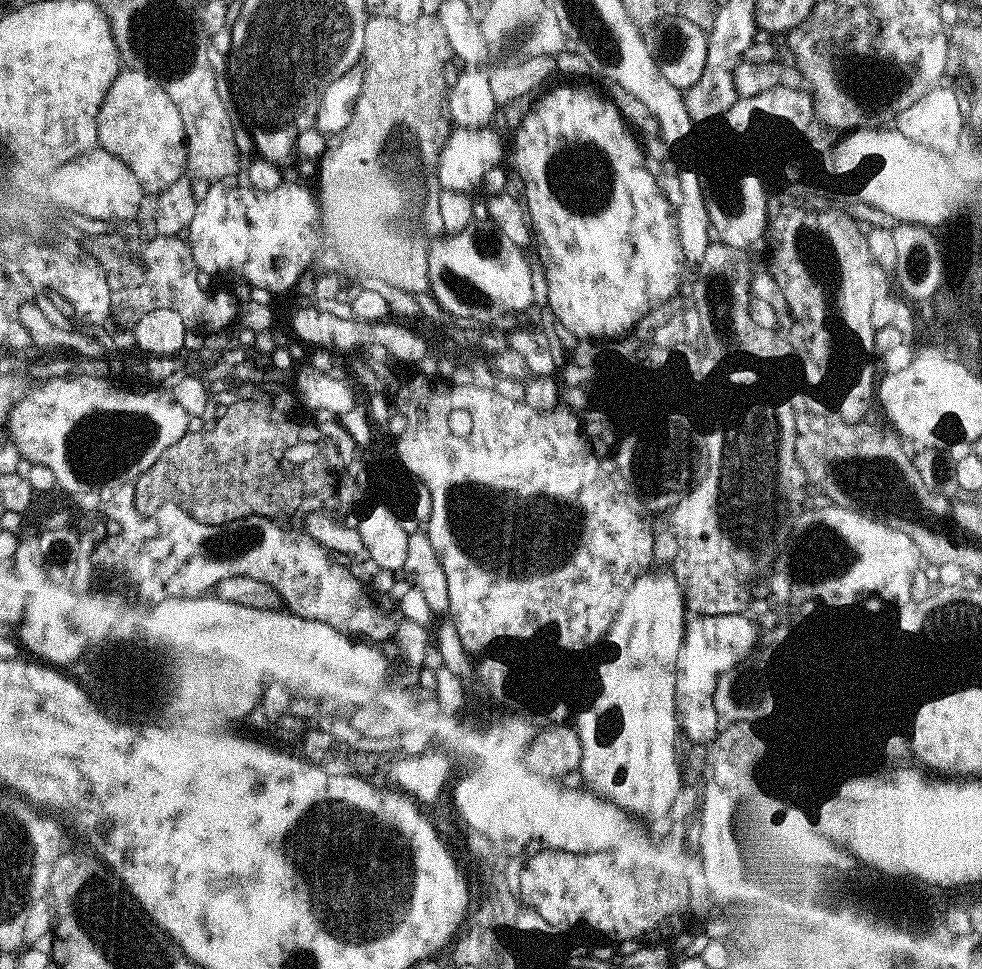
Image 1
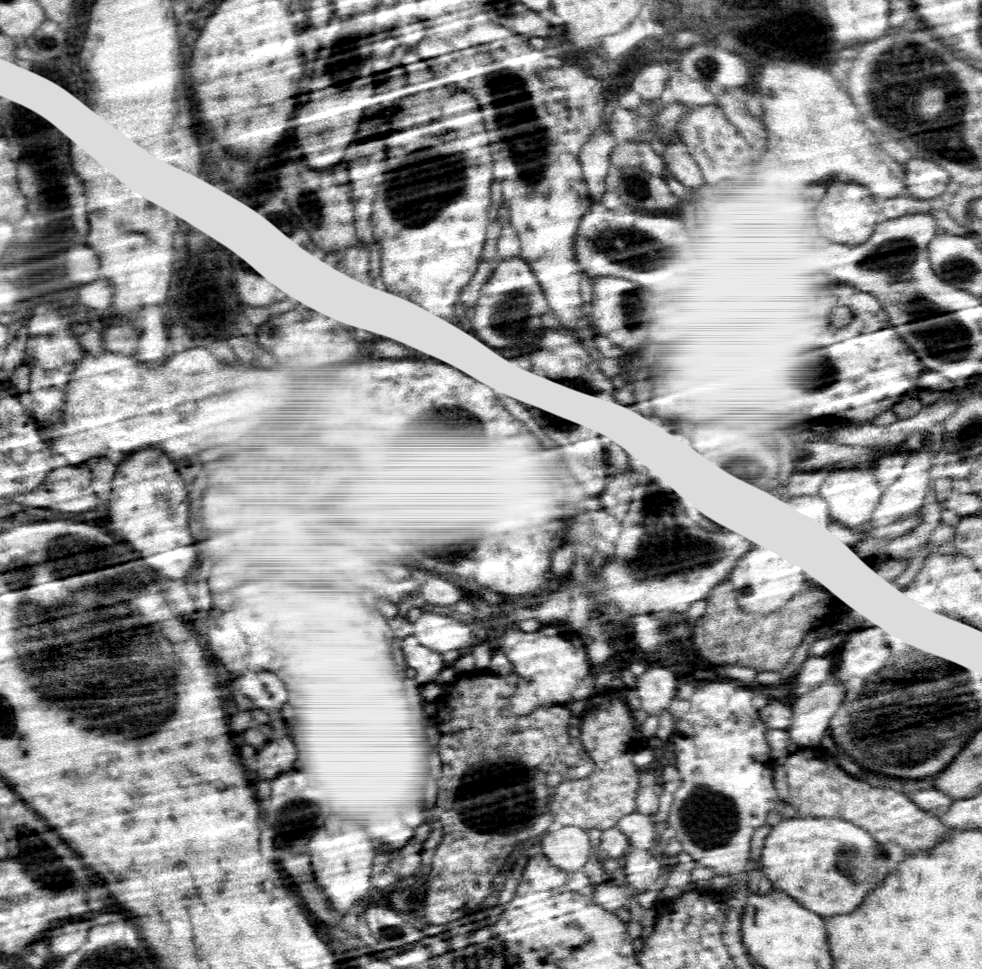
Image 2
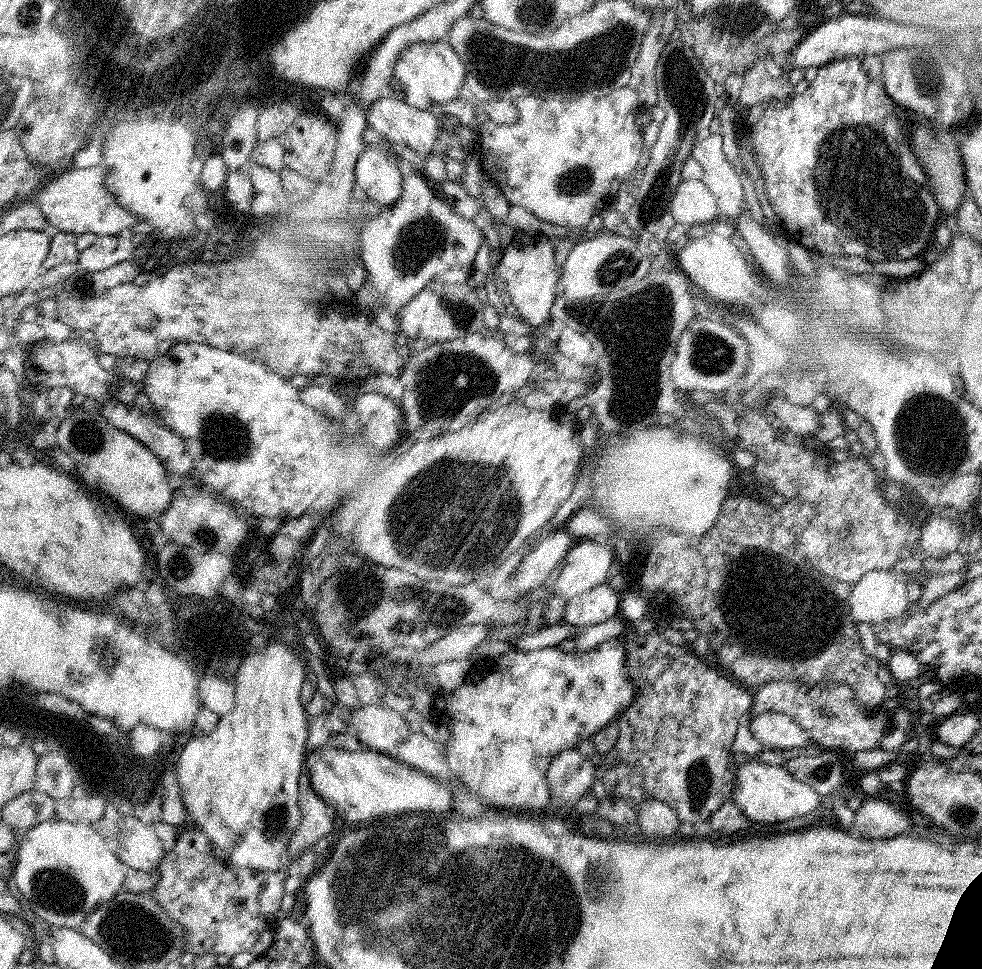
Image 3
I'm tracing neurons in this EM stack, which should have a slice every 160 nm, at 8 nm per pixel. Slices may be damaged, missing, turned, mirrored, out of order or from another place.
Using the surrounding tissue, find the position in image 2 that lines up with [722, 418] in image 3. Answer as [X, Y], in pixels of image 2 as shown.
[614, 671]

